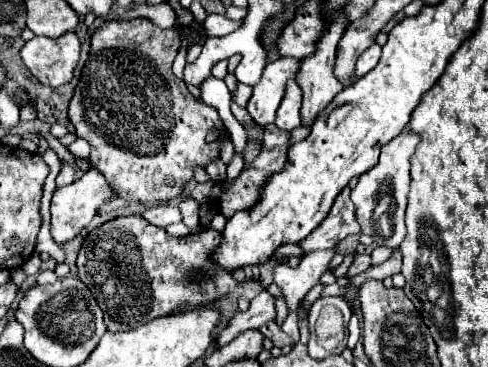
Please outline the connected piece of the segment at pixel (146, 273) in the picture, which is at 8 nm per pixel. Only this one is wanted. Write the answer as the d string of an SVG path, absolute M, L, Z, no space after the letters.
M123 216L111 222L105 222L97 230L89 232L77 258L79 278L87 284L97 304L103 308L107 330L111 332L133 330L153 318L167 316L181 306L187 306L187 304L197 306L197 304L215 302L227 296L229 292L233 292L237 286L241 286L243 282L237 282L229 270L213 262L211 256L219 248L219 244L221 244L221 234L217 230L203 230L199 234L175 238L175 236L169 236L163 228L149 224L141 216Z

